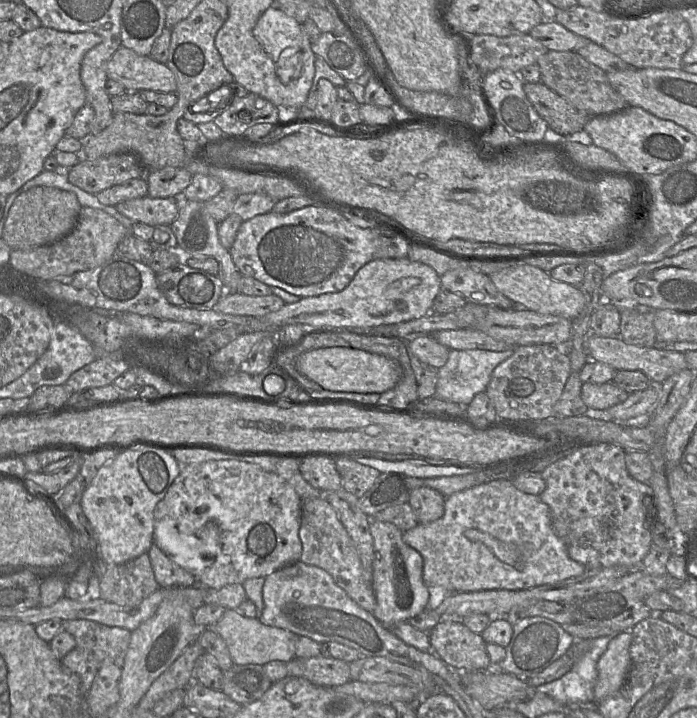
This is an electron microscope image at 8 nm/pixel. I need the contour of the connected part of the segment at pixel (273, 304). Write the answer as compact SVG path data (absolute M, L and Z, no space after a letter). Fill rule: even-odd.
M226 292L212 308L232 315L262 317L282 308L285 301L275 294L250 296L240 292Z

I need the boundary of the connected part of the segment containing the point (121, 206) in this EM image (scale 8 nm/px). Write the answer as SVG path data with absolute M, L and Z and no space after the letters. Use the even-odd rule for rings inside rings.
M144 196L118 203L116 209L133 222L150 226L171 225L180 209L178 197L152 198Z

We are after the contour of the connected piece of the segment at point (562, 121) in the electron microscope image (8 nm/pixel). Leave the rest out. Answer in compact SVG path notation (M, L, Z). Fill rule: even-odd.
M541 82L524 83L523 88L537 113L554 132L564 138L583 131L590 117L576 109L565 98Z

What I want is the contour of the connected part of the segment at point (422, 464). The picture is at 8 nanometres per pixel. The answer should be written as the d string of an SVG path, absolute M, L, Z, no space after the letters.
M354 457L361 464L371 466L380 473L403 473L416 478L431 478L436 476L450 476L469 474L478 471L475 467L459 467L453 465L431 465L425 461L389 461L373 457Z

